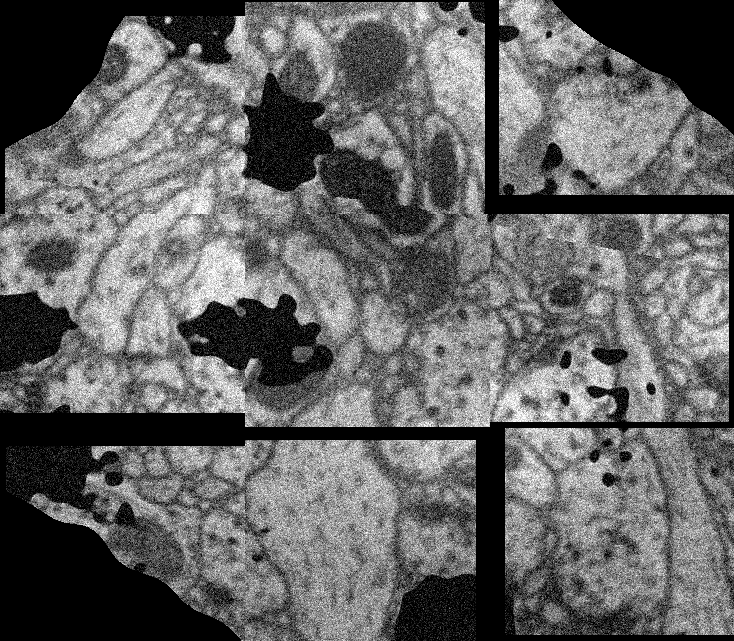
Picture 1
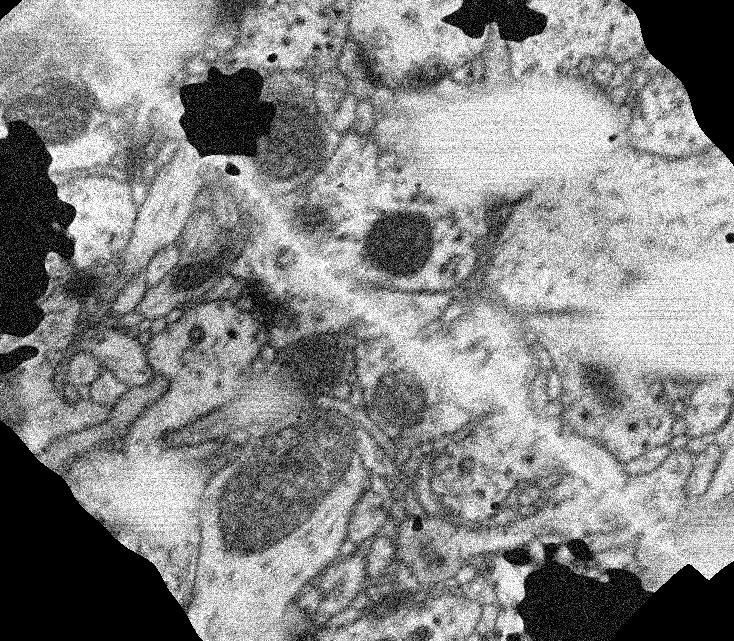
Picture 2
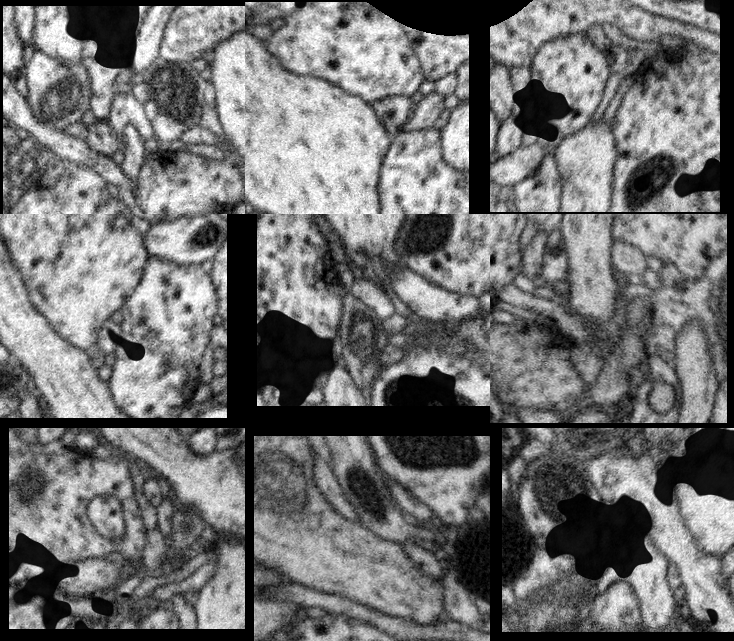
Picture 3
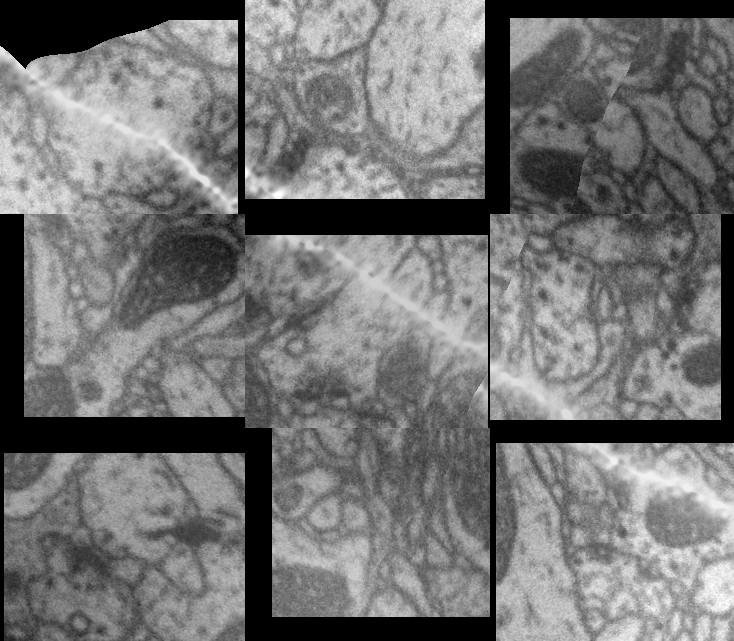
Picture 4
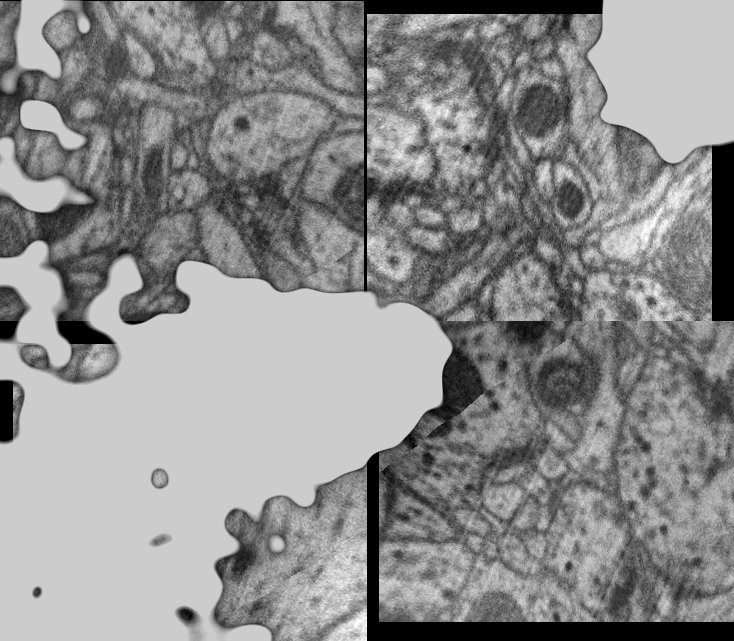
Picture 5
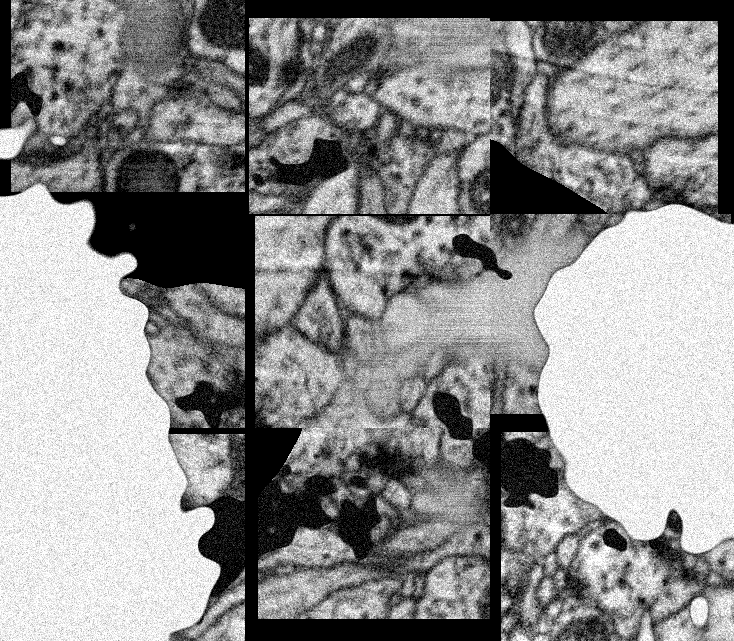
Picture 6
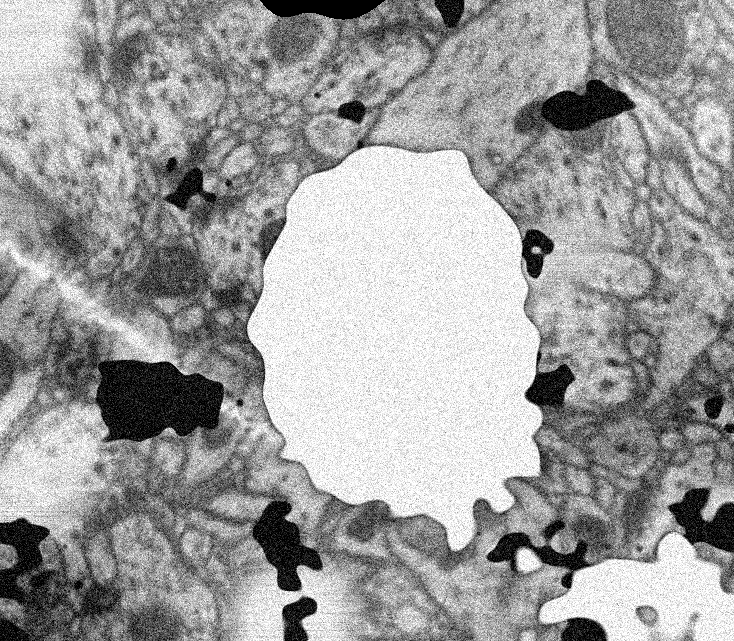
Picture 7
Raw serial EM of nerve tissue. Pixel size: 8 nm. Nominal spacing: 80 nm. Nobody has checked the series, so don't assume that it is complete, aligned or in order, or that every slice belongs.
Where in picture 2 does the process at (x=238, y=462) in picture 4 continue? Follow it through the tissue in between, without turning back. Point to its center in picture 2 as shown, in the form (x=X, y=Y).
(x=163, y=261)

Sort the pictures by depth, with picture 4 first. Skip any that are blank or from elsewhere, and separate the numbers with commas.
4, 2, 7, 5, 6, 1, 3

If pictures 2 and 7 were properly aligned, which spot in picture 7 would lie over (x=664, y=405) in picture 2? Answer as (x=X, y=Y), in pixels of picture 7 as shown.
(x=606, y=179)

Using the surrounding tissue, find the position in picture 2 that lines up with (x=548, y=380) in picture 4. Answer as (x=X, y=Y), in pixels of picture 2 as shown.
(x=434, y=490)

